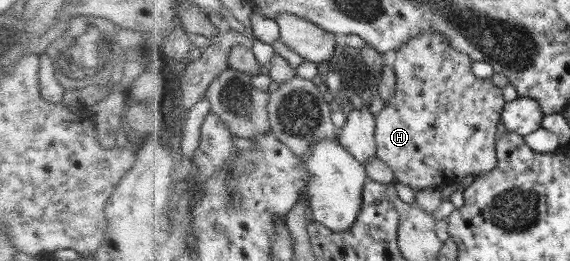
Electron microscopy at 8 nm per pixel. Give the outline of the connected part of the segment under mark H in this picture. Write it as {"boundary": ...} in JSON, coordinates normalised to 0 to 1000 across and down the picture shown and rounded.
{"boundary":[[[735,119],[730,142],[711,165],[709,184],[698,207],[693,238],[693,268],[696,284],[698,330],[696,360],[684,387],[677,391],[675,414],[661,448],[661,552],[665,563],[663,602],[670,605],[681,632],[686,632],[695,659],[695,701],[711,701],[716,716],[723,716],[730,732],[744,724],[744,716],[774,720],[793,693],[807,693],[819,670],[835,678],[842,667],[856,667],[860,651],[872,640],[874,594],[867,579],[867,548],[870,540],[870,510],[874,510],[874,464],[877,464],[877,433],[884,425],[884,379],[881,379],[881,345],[863,326],[861,303],[842,307],[828,272],[830,222],[818,211],[811,195],[804,195],[795,169],[788,161],[782,134],[775,134],[772,119]]]}

